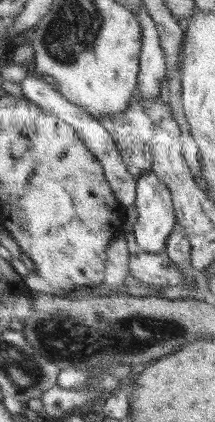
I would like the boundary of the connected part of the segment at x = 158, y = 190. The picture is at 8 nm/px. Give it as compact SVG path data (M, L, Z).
M153 173L141 175L136 180L134 207L138 219L133 232L140 251L163 252L167 239L176 227L176 214L168 187Z

